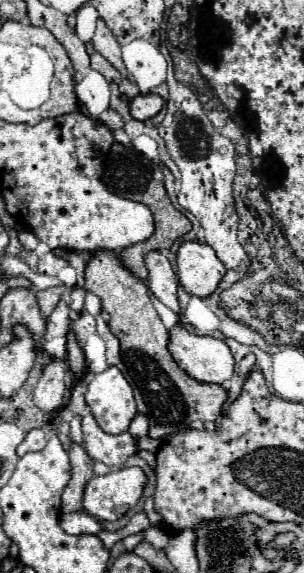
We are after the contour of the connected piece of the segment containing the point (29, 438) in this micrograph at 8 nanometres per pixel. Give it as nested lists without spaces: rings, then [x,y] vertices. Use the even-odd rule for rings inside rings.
[[[40,428],[30,430],[26,434],[26,438],[22,440],[22,444],[18,446],[18,456],[24,456],[26,452],[34,452],[34,450],[42,450],[46,446],[46,436]]]

